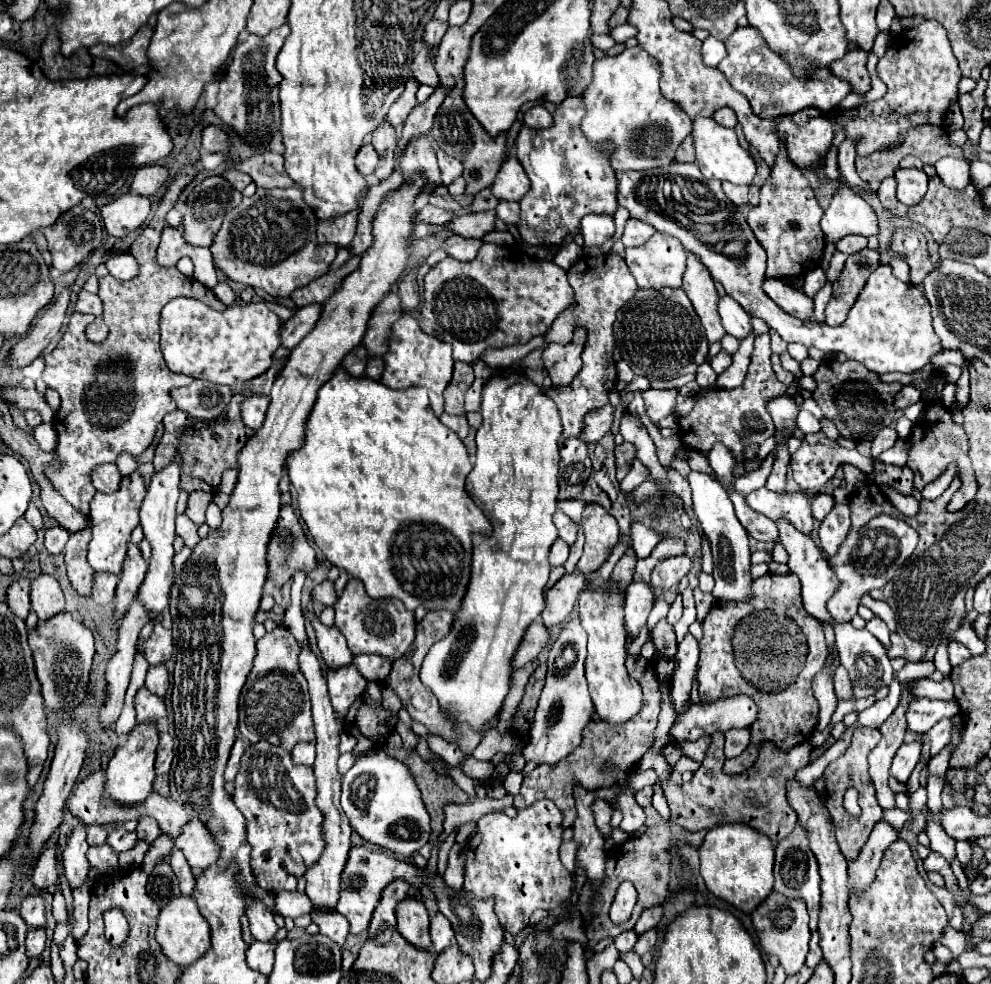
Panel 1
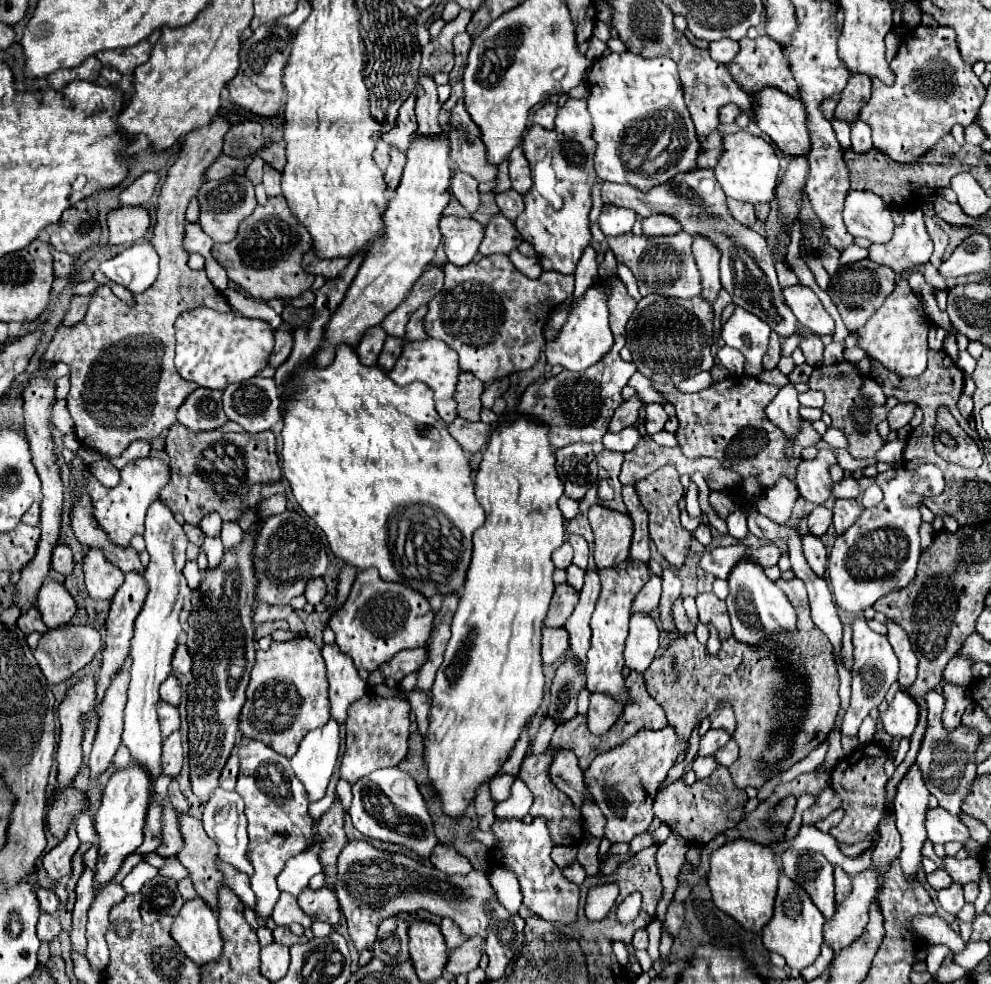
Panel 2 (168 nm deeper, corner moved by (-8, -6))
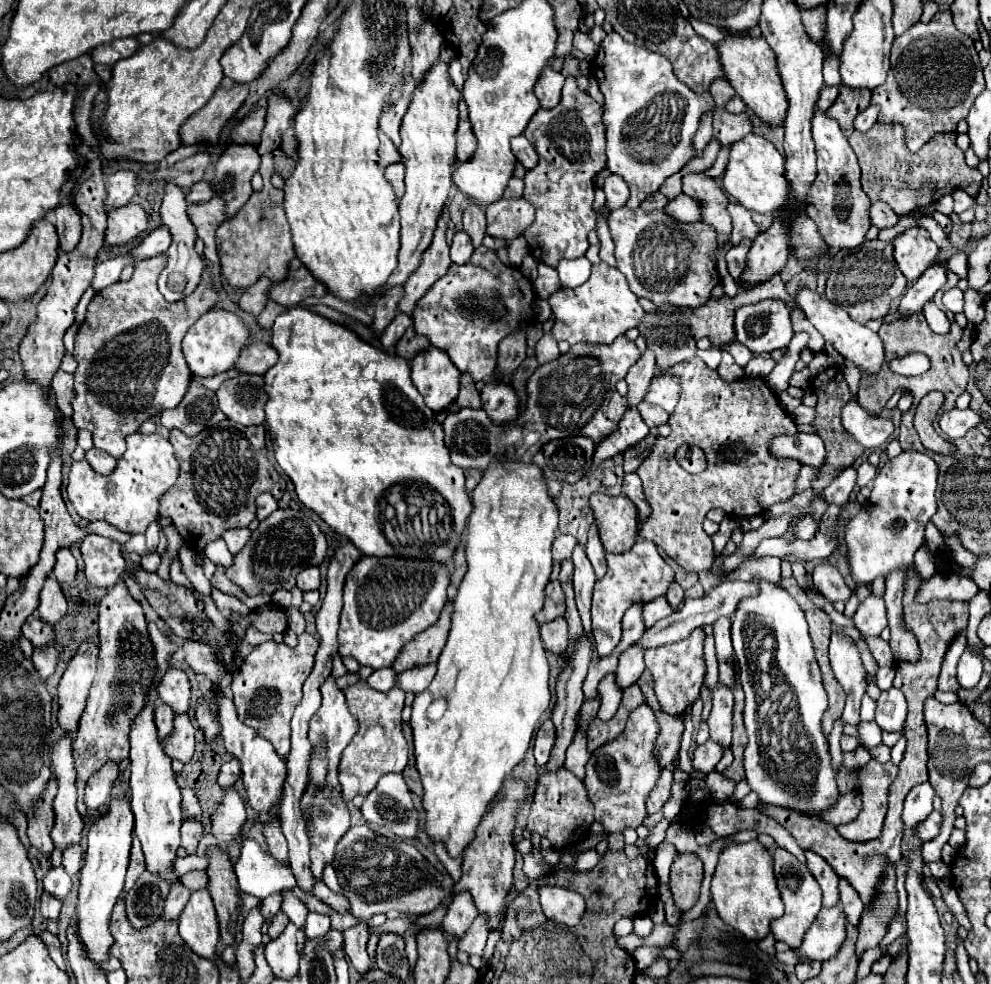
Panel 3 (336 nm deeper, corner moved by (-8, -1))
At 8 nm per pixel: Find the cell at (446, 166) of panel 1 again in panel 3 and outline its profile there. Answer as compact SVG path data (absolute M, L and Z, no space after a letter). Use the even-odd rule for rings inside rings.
M470 203L470 207L464 213L464 231L470 235L470 241L474 247L482 245L482 239L486 235L486 215L484 209Z

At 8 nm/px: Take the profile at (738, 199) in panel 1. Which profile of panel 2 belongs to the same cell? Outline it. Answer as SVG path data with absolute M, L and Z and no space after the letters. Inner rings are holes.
M728 198L728 208L730 208L730 214L746 224L746 226L752 226L756 222L756 216L754 216L754 206L748 206L748 202L736 202L734 198Z

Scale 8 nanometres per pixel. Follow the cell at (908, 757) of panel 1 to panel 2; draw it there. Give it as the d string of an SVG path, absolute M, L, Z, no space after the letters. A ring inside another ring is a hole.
M916 764L910 766L908 774L904 774L904 778L900 780L900 786L896 790L896 796L894 796L894 812L896 812L896 826L898 826L898 832L902 834L902 852L900 852L900 864L902 864L902 870L908 874L908 876L914 876L920 868L920 862L922 862L922 856L920 856L920 848L926 840L926 828L924 828L924 820L926 820L926 810L928 810L928 796L930 792L926 790L926 784L924 784L924 778L920 774L920 768Z

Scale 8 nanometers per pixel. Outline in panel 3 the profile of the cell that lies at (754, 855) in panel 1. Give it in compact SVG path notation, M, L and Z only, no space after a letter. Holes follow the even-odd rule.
M758 841L732 843L720 853L716 873L712 877L712 901L724 923L752 941L760 941L770 933L770 923L784 915L784 903L776 887L772 857Z

